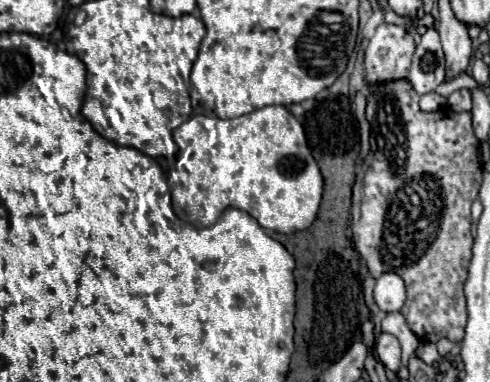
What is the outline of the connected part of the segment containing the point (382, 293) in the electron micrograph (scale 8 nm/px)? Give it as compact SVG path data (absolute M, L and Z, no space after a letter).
M396 273L380 275L376 281L376 287L374 287L374 301L386 313L400 311L400 307L406 301L404 281Z

